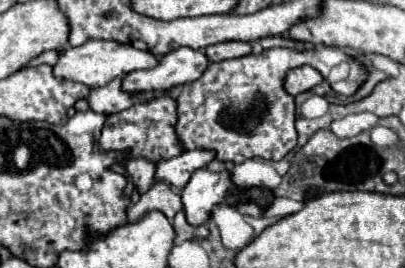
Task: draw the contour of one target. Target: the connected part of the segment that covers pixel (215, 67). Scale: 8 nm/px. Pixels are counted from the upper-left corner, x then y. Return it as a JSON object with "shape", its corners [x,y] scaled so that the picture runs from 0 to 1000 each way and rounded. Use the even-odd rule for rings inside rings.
{"shape":[[[802,172],[793,187],[704,187],[704,179],[664,179],[654,187],[644,209],[600,209],[585,224],[556,224],[556,231],[536,231],[536,239],[516,239],[511,261],[501,269],[501,284],[472,313],[457,313],[447,328],[447,351],[437,358],[437,463],[432,463],[432,500],[447,522],[452,560],[521,560],[531,567],[531,597],[546,604],[575,604],[575,612],[595,612],[615,590],[654,590],[654,597],[694,597],[714,560],[728,552],[733,537],[733,485],[728,485],[728,381],[723,358],[704,343],[699,328],[699,299],[709,261],[748,246],[748,239],[768,239],[773,254],[783,254],[807,306],[842,351],[867,358],[906,291],[906,261],[872,216],[862,216],[857,201],[847,201],[837,179],[817,179]],[[857,231],[857,291],[847,299],[812,299],[817,269],[832,269],[832,246]]]}

